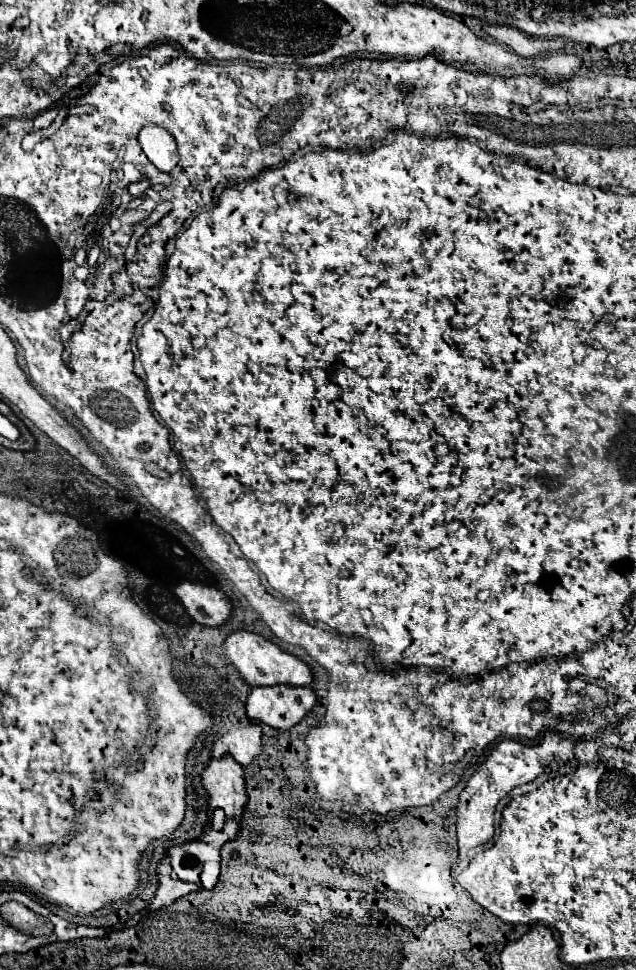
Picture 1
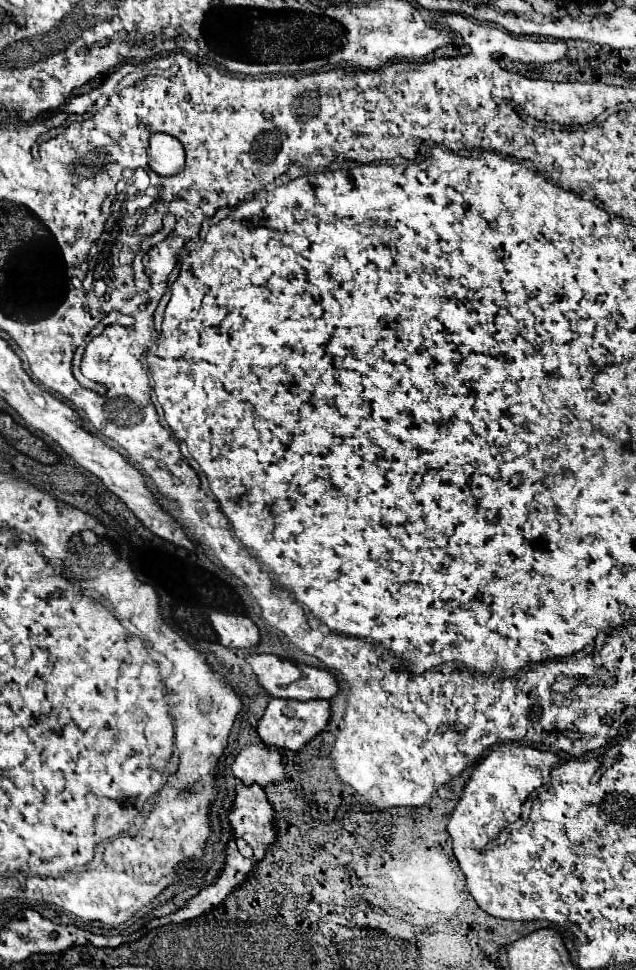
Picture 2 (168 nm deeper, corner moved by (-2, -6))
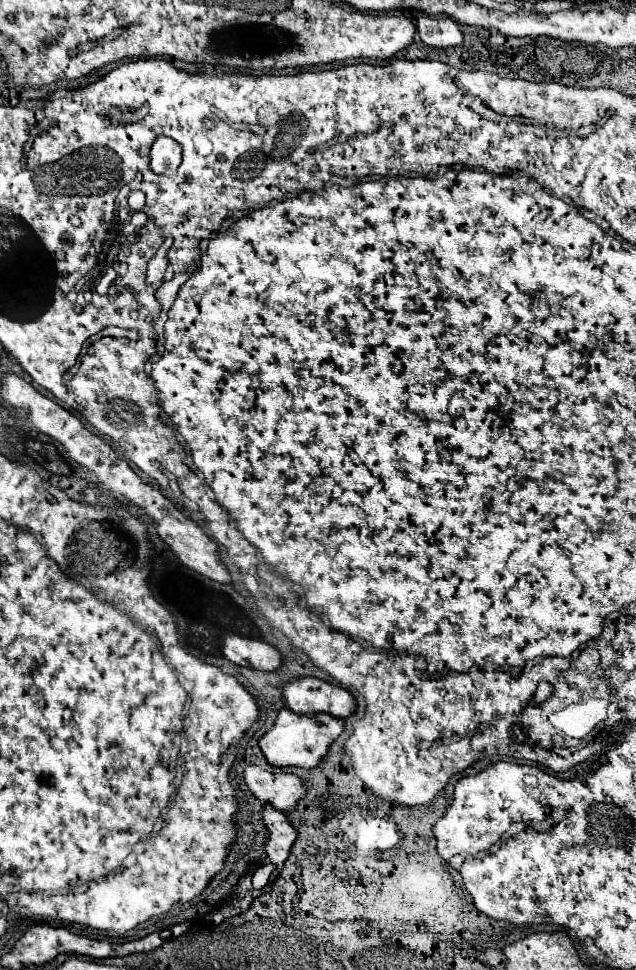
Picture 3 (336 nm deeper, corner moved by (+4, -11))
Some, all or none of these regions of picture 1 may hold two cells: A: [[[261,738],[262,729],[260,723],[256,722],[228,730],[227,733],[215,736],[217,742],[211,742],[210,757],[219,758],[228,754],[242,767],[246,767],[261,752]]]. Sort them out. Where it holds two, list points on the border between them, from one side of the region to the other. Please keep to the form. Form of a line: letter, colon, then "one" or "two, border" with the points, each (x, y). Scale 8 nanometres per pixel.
A: one

